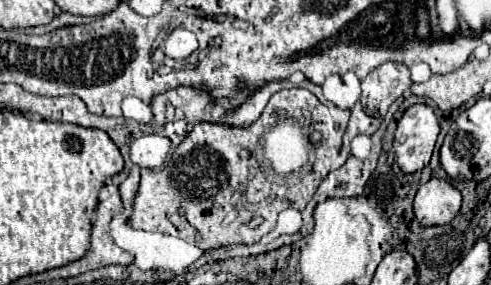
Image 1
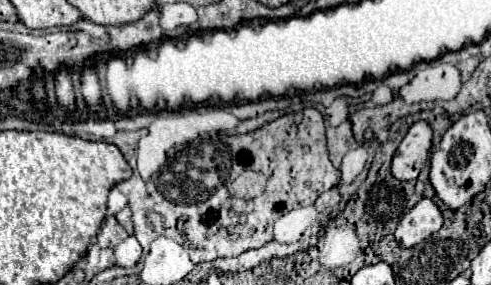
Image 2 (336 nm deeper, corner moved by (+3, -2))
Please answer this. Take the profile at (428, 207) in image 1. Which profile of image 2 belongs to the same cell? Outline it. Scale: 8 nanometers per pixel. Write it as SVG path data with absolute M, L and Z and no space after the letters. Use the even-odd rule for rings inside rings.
M423 198L413 210L409 210L403 220L399 222L395 230L395 240L403 248L411 248L425 238L429 238L433 232L437 232L443 224L443 216L437 208L437 204L429 198Z

